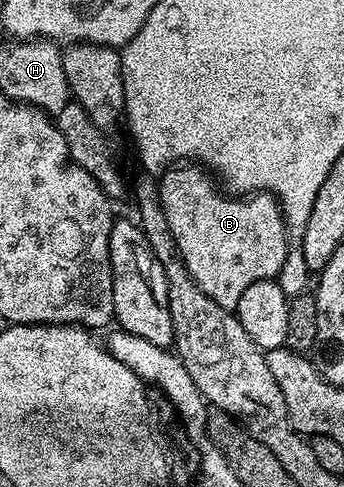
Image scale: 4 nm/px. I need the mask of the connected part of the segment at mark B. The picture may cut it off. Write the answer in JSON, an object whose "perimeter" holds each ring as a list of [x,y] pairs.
{"perimeter":[[[174,165],[160,172],[157,195],[161,199],[167,225],[171,225],[171,233],[175,233],[175,245],[179,245],[187,273],[191,273],[195,285],[199,285],[199,289],[203,289],[203,293],[207,293],[215,305],[233,311],[239,305],[239,297],[243,297],[244,291],[252,283],[276,279],[283,269],[291,240],[285,226],[285,217],[281,213],[281,204],[274,196],[268,193],[249,193],[244,197],[234,197],[208,177],[204,166]]]}

